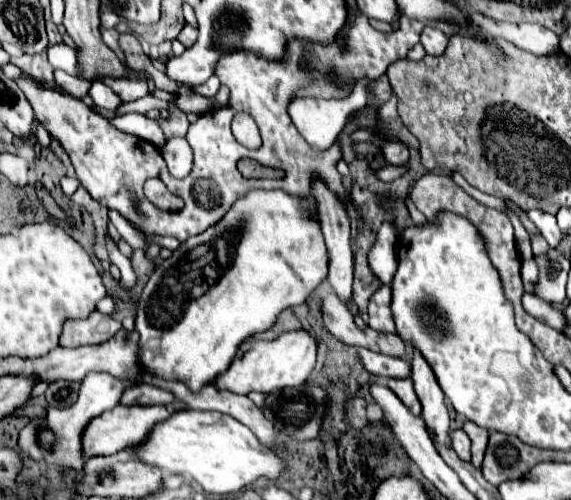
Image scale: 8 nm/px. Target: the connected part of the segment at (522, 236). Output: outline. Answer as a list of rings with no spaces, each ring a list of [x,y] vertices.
[[[510,211],[510,221],[512,221],[512,225],[514,225],[514,231],[516,231],[516,243],[518,243],[518,247],[528,247],[530,245],[530,239],[528,239],[528,231],[522,227],[522,223],[520,223],[520,219]]]

